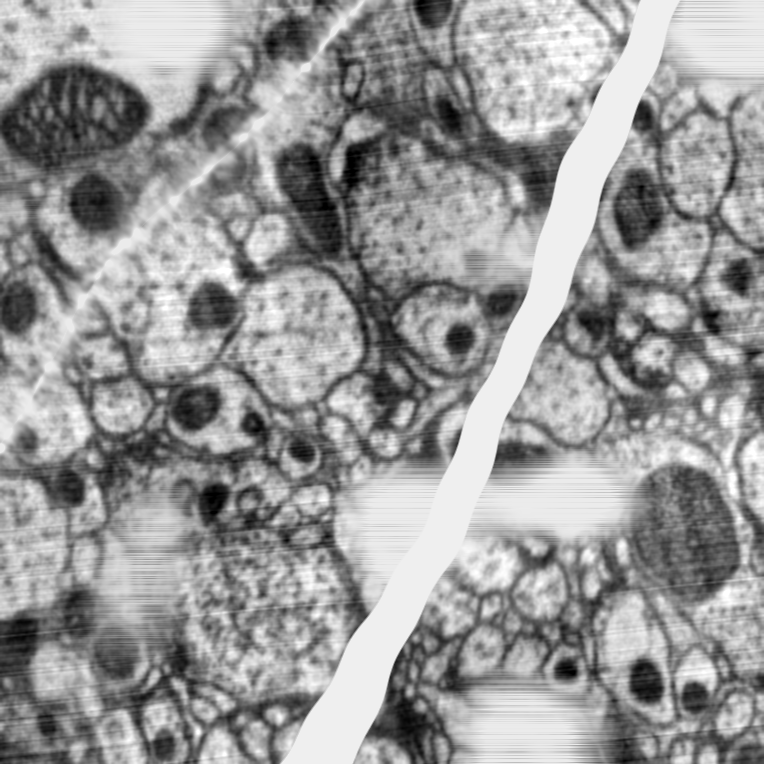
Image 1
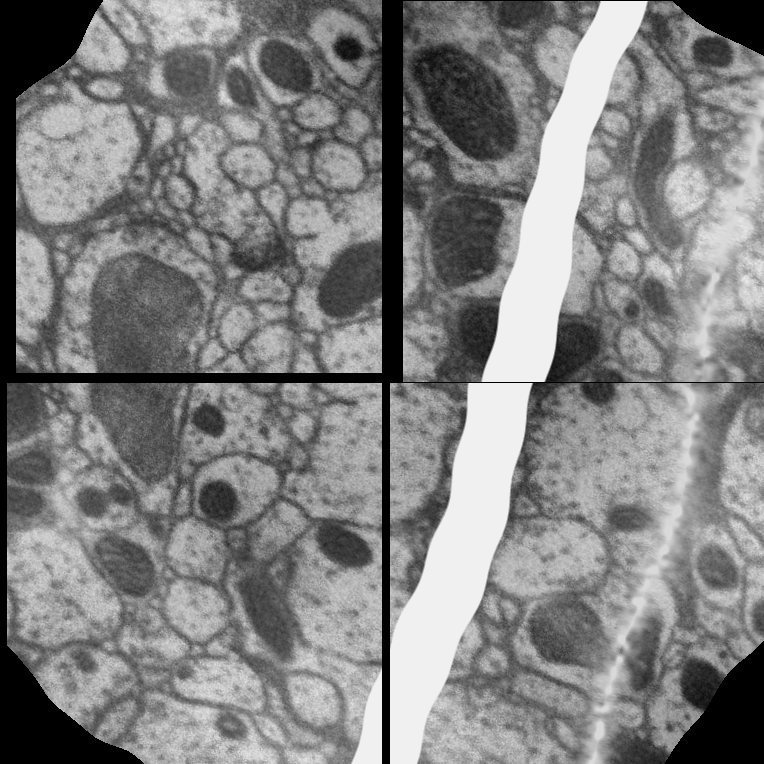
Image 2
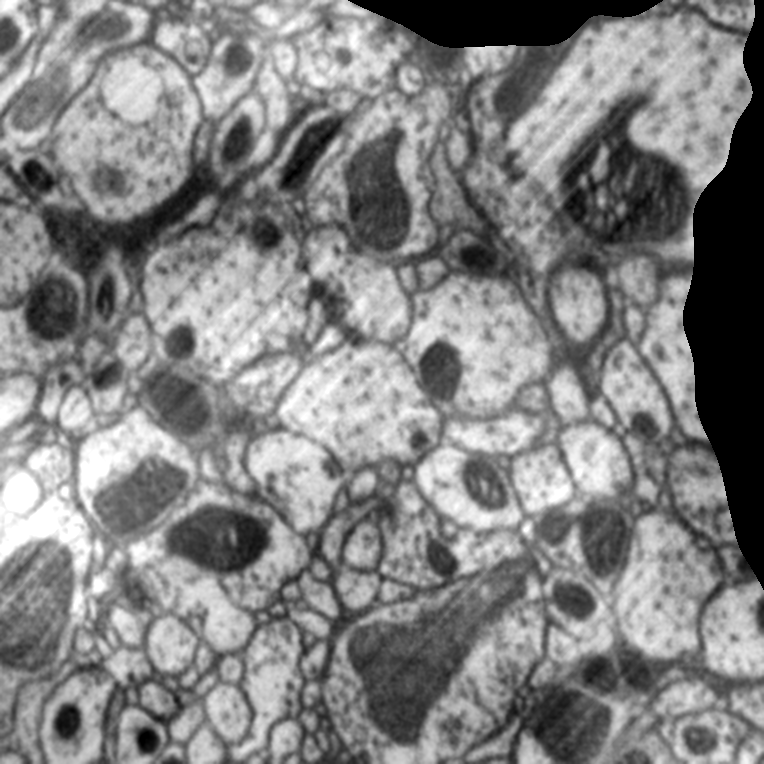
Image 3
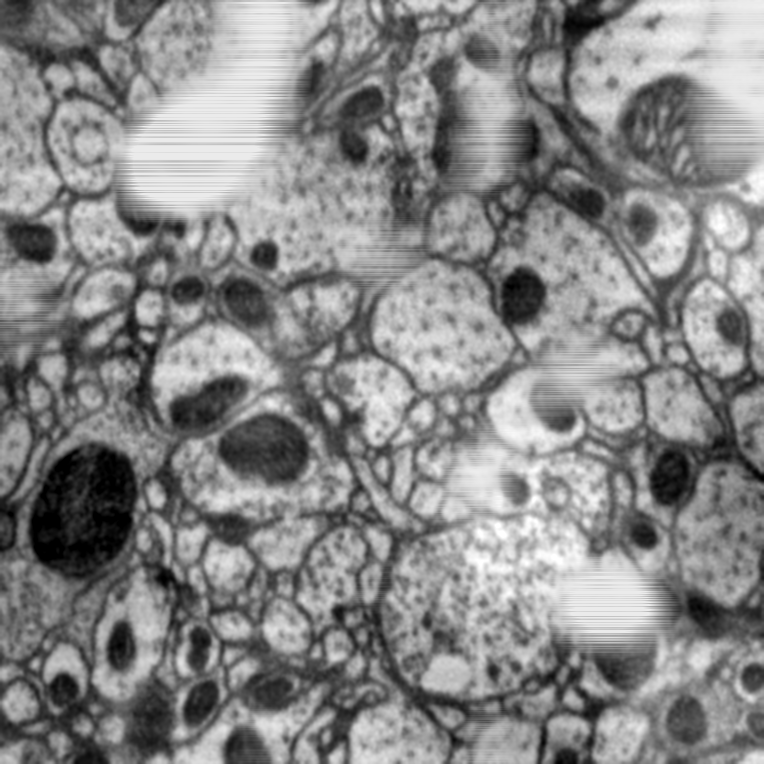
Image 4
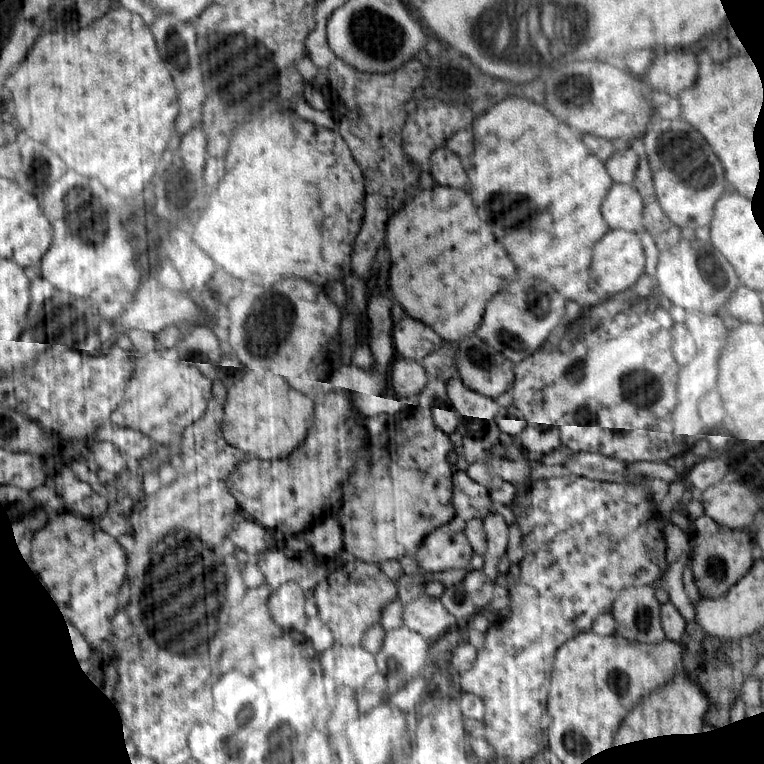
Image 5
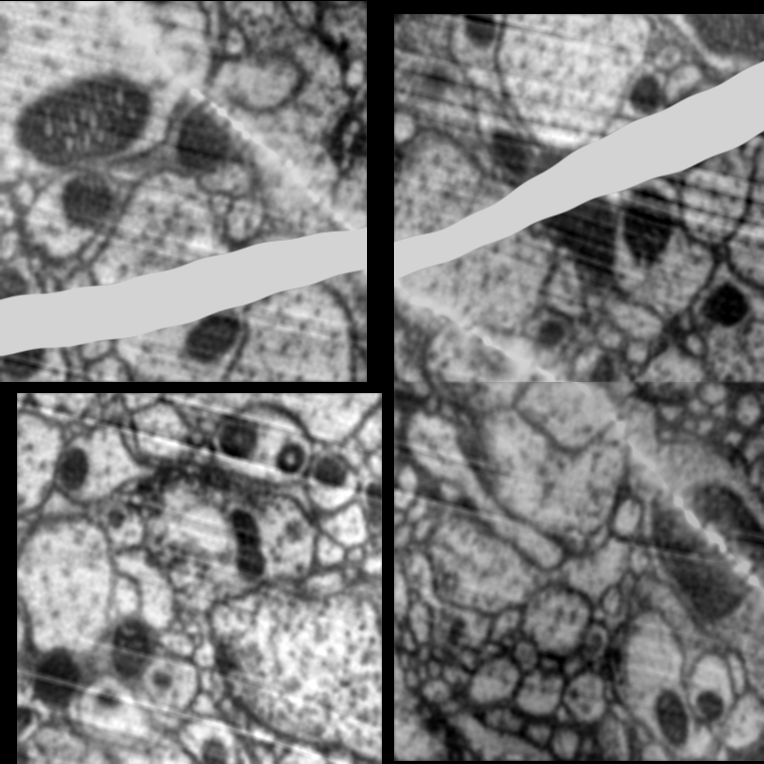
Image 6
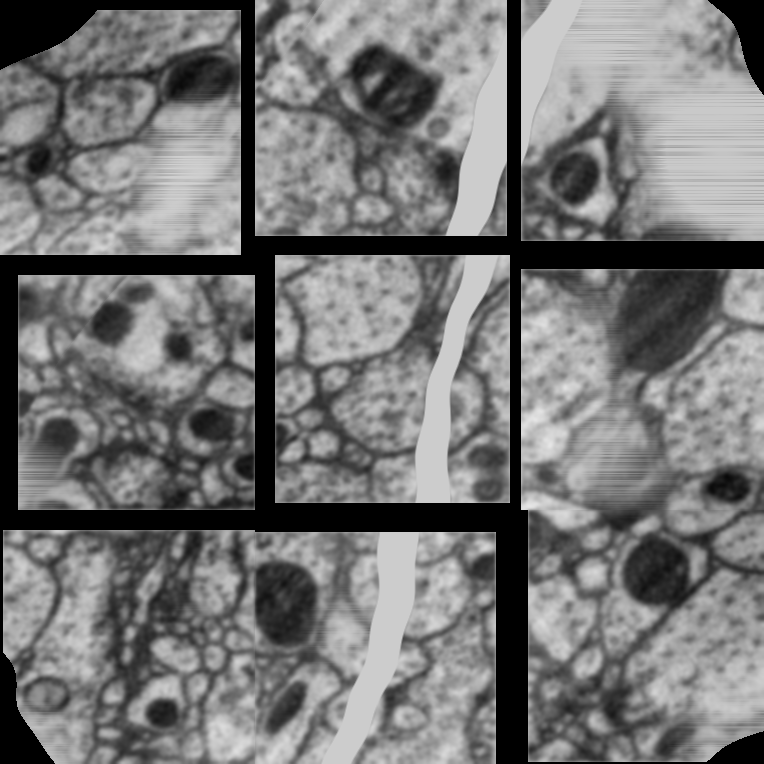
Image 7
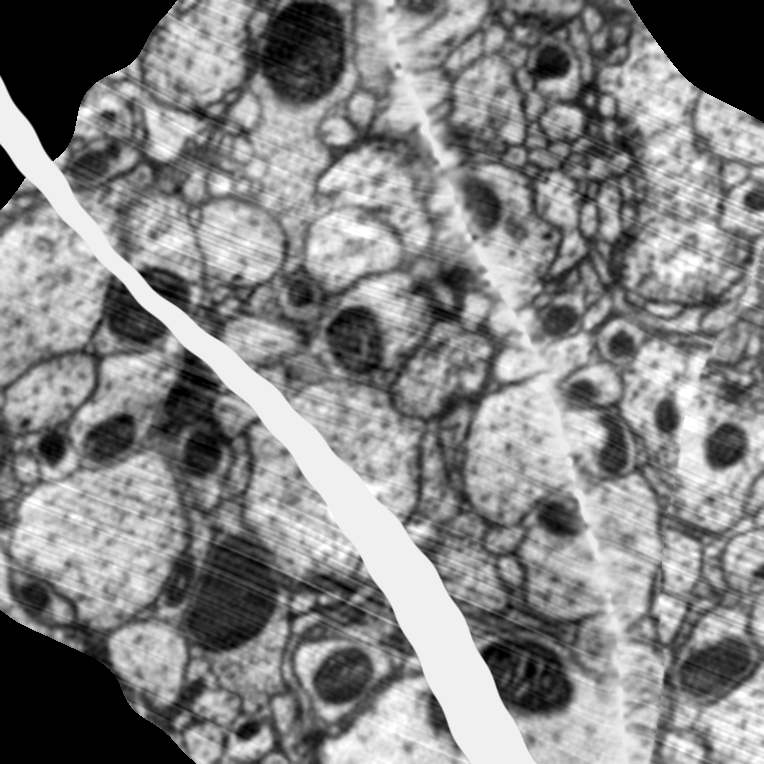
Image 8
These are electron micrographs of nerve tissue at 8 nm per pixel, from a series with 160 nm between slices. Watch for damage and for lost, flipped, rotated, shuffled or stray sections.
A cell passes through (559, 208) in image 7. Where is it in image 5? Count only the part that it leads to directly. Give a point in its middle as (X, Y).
(372, 31)

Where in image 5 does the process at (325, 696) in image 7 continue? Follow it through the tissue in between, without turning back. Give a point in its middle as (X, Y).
(289, 602)

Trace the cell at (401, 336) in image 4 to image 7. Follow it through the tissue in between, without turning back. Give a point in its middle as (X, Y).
(365, 304)

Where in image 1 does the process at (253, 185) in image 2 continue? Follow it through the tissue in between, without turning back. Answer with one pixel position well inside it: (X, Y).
(483, 649)

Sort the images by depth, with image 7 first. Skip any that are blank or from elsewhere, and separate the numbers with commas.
7, 8, 5, 6, 1, 4, 3, 2

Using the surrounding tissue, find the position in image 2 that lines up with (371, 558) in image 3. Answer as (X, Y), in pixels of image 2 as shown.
(252, 358)

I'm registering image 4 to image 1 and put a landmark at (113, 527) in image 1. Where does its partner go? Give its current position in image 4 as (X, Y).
(625, 527)

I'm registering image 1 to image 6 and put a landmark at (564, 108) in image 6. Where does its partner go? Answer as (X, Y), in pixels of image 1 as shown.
(526, 110)

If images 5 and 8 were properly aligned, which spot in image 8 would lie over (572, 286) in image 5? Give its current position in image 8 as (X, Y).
(639, 496)

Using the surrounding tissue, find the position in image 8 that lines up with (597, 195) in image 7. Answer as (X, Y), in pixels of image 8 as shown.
(309, 652)

